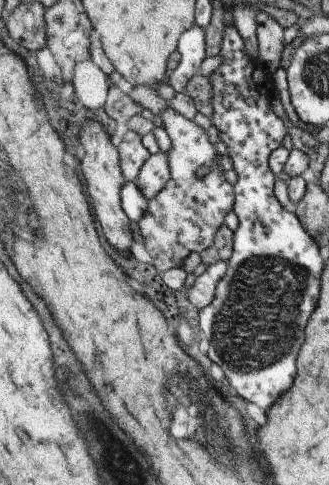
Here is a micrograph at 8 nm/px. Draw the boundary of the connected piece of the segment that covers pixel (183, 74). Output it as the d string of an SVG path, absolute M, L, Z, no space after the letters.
M194 25L181 38L178 52L181 54L181 64L177 70L170 72L167 83L177 92L185 92L187 84L197 76L205 54L205 32L201 26Z

